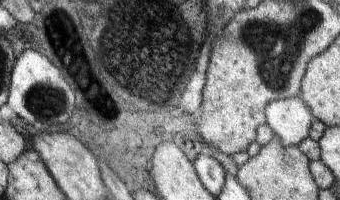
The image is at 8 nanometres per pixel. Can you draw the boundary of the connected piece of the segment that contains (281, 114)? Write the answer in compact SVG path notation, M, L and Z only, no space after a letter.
M279 99L265 107L265 125L281 139L283 147L299 147L307 137L313 123L313 115L303 99Z

